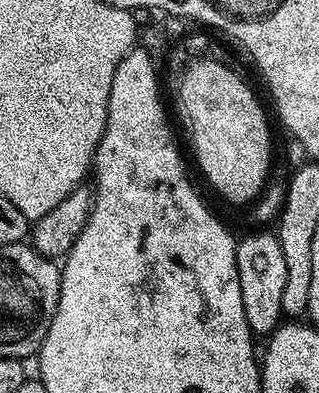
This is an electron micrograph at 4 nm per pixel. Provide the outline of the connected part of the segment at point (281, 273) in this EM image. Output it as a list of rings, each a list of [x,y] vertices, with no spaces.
[[[276,233],[249,234],[237,242],[237,275],[239,292],[243,292],[243,316],[257,336],[268,336],[282,325],[283,287],[287,285],[287,264]]]

